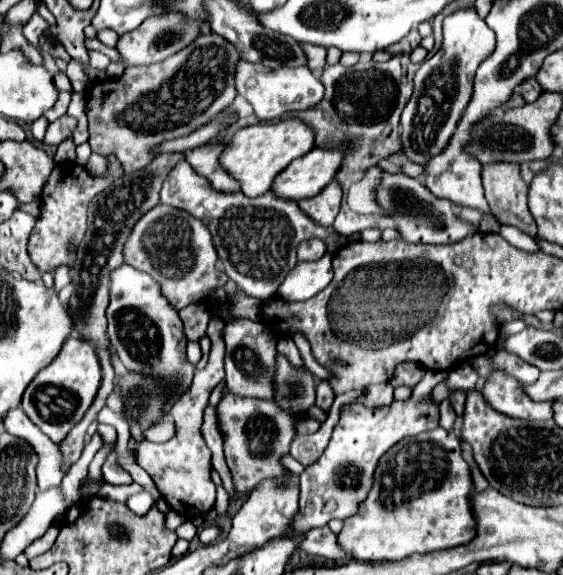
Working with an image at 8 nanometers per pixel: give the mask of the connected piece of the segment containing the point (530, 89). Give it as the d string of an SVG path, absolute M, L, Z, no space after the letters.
M533 78L533 80L525 80L525 84L521 86L521 96L527 100L527 102L535 102L539 96L541 96L541 86L539 82Z

